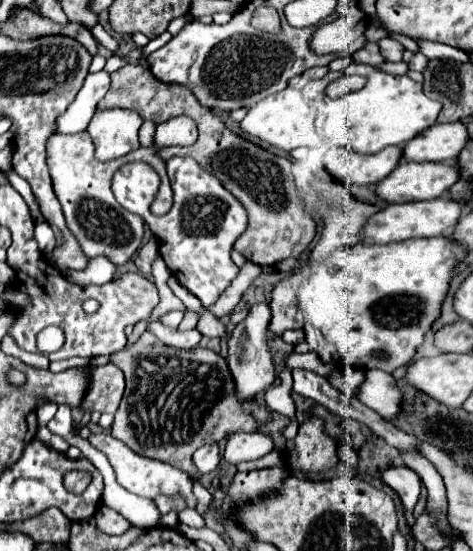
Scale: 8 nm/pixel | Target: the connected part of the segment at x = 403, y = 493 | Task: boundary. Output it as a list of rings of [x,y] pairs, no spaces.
[[[390,467],[382,473],[382,483],[386,483],[388,487],[392,487],[406,509],[406,520],[410,526],[413,526],[416,519],[413,516],[413,508],[420,497],[420,489],[422,489],[422,481],[420,477],[408,469],[408,467]]]

